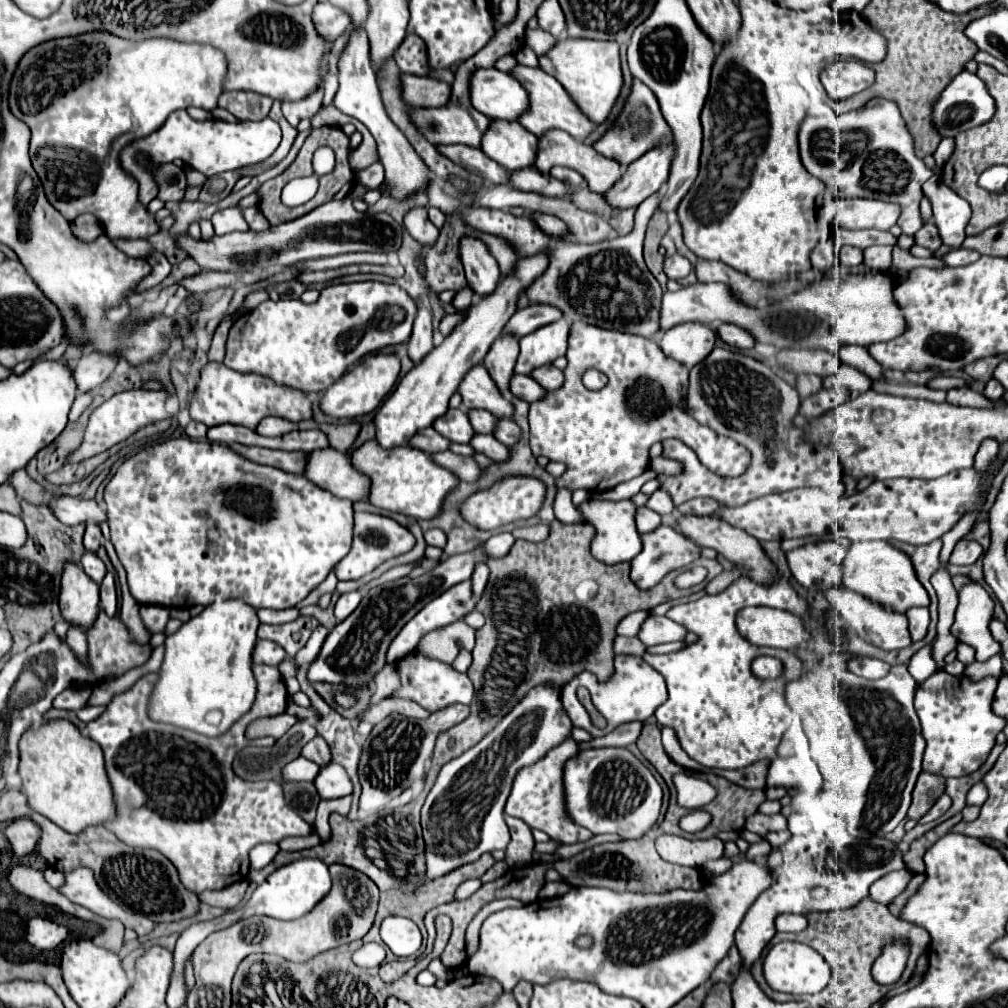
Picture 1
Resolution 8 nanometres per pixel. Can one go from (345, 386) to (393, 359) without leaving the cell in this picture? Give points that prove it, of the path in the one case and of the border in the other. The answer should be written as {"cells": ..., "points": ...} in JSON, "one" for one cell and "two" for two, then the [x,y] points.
{"cells":"one","points":[[374,382]]}

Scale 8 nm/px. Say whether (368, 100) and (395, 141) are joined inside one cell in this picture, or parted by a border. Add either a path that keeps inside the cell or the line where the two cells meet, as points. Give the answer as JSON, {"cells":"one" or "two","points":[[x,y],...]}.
{"cells":"one","points":[[382,121]]}

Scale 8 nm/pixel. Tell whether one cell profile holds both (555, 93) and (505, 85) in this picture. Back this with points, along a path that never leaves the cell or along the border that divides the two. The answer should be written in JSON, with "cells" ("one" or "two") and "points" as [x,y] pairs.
{"cells":"two","points":[[508,73],[509,76],[518,80],[519,84],[528,92],[528,111],[517,121]]}

